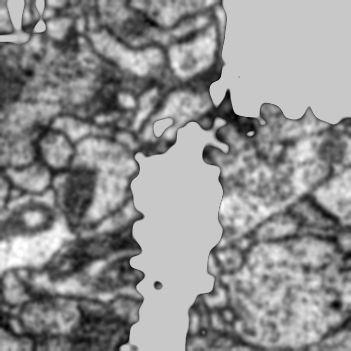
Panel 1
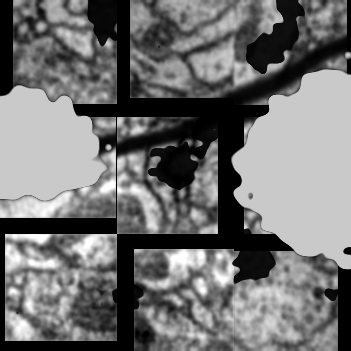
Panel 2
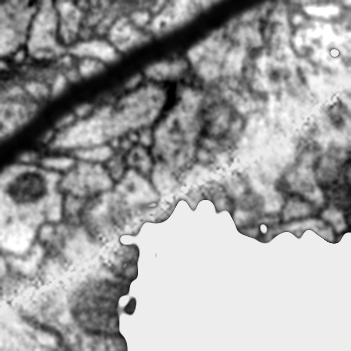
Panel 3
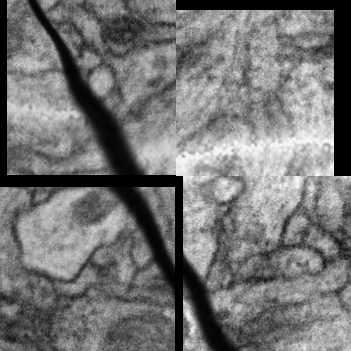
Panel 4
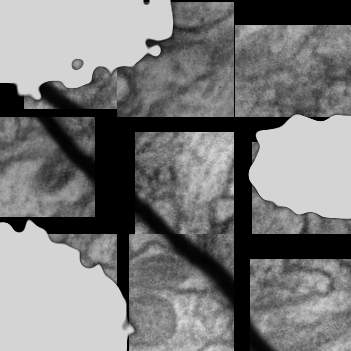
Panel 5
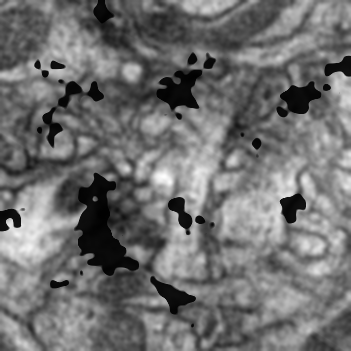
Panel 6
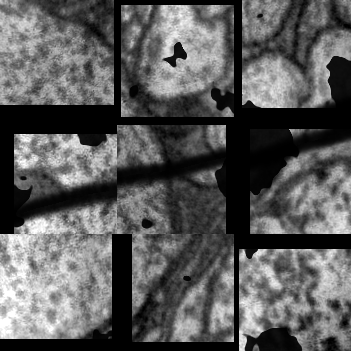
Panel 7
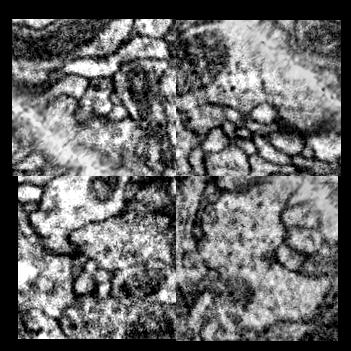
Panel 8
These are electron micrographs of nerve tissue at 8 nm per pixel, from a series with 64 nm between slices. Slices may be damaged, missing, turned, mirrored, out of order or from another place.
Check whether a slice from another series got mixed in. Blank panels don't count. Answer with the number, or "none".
7

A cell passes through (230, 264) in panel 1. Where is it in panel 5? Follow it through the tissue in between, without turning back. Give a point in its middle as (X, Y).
(271, 296)

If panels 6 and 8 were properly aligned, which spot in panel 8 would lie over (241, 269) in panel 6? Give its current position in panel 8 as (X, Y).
(236, 266)

